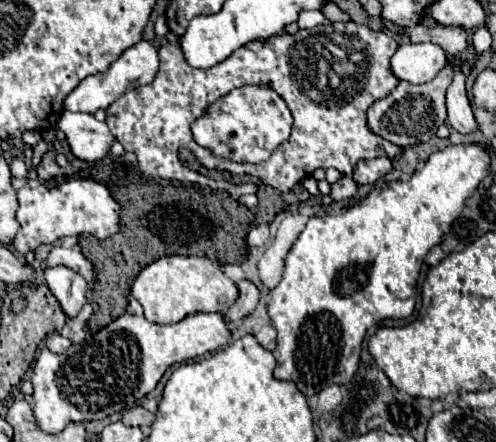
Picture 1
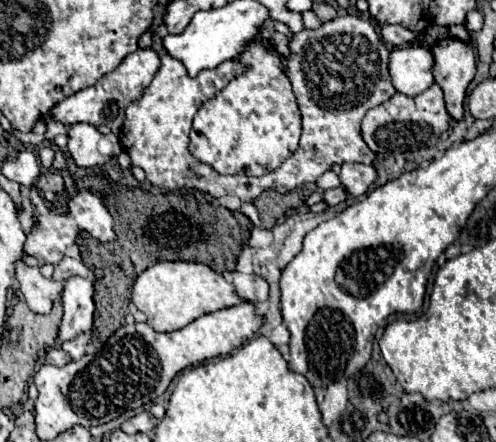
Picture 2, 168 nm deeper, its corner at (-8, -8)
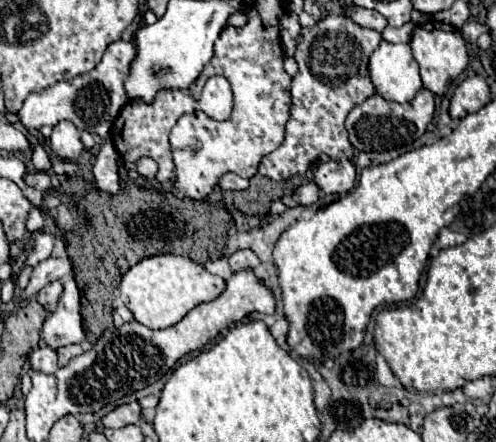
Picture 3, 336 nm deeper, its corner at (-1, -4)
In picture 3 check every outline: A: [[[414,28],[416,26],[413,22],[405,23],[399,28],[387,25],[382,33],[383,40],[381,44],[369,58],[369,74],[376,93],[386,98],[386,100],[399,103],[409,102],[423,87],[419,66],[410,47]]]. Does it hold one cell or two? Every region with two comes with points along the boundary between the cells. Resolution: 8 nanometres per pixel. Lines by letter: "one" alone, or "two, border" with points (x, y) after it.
A: two, border (383, 40), (392, 43), (409, 43)

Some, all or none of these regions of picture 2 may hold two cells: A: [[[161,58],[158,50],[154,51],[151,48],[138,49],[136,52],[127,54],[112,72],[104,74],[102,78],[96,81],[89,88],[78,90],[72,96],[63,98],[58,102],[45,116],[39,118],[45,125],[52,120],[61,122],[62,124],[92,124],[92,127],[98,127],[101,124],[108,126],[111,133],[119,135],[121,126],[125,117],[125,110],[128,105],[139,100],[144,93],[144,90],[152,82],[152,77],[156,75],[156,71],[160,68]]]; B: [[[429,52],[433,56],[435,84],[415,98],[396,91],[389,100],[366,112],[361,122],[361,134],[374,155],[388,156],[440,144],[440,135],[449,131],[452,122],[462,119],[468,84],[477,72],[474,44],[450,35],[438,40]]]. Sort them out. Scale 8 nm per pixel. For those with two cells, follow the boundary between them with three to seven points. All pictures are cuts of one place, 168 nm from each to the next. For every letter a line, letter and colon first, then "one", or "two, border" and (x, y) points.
A: one
B: two, border (435, 84), (440, 88), (445, 109), (452, 121)

